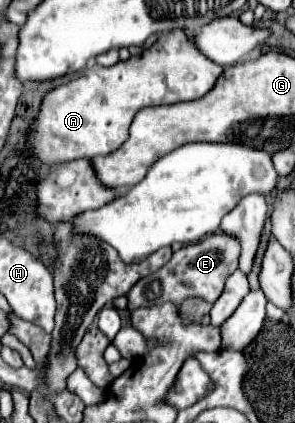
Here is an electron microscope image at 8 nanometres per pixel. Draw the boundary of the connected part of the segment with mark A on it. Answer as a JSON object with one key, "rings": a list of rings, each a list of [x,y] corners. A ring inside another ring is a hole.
{"rings":[[[171,30],[167,34],[161,34],[157,42],[151,48],[143,50],[139,56],[131,56],[125,62],[119,60],[117,64],[109,68],[95,64],[87,68],[79,78],[73,78],[71,82],[53,88],[49,94],[45,94],[45,100],[41,100],[37,120],[33,120],[33,124],[29,126],[29,134],[25,142],[29,152],[33,152],[33,156],[41,158],[45,164],[59,164],[59,162],[71,162],[77,158],[93,158],[101,154],[111,154],[129,136],[129,126],[141,108],[187,102],[187,100],[197,100],[205,96],[215,86],[223,68],[207,60],[201,52],[197,52],[197,48],[191,44],[191,36],[193,32]]]}

